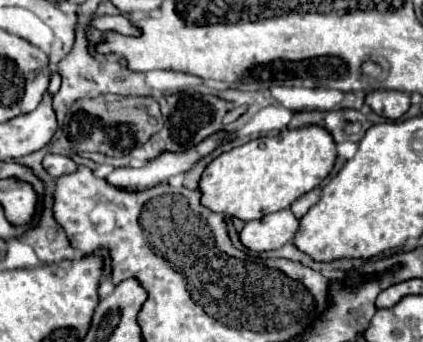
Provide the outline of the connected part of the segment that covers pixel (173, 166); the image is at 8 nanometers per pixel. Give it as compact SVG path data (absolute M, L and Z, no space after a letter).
M222 130L222 132L206 138L206 142L192 146L190 150L184 150L178 154L162 152L158 158L152 158L142 168L114 168L106 180L118 188L124 188L124 190L152 188L156 184L166 182L174 174L188 172L200 158L214 152L226 140L226 136L228 136L228 132Z

